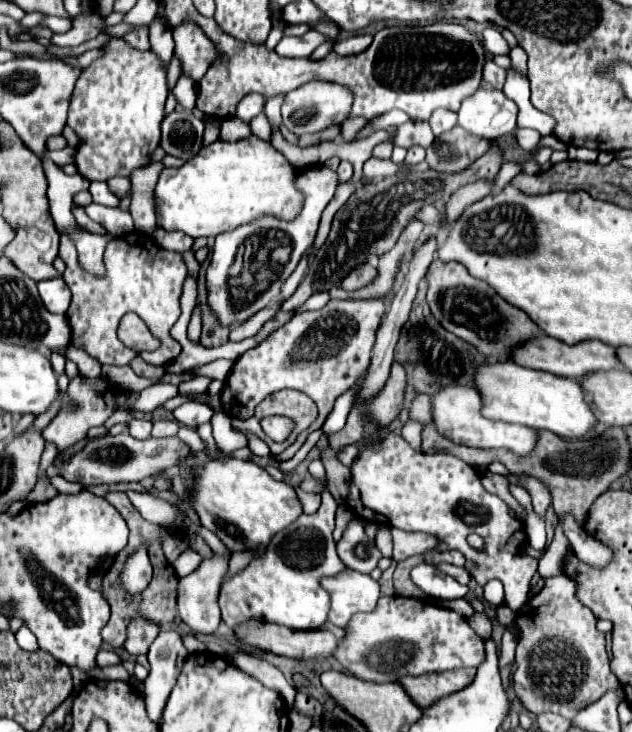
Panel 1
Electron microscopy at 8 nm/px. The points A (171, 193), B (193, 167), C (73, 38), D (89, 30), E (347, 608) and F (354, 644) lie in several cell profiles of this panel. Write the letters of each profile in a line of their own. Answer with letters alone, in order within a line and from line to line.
A B
C D
E
F

